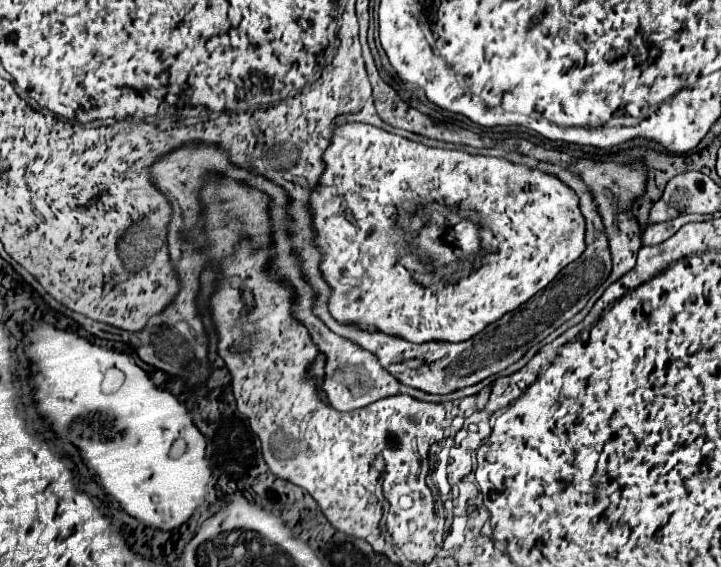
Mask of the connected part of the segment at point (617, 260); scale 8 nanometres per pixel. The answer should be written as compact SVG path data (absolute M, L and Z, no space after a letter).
M561 159L561 167L567 171L579 175L583 183L587 183L587 189L591 191L599 217L603 219L603 227L607 231L609 247L611 247L611 275L607 279L619 279L623 277L637 259L637 251L641 247L641 229L637 225L637 219L631 213L631 203L637 195L645 191L645 171L643 165L619 165L619 163L599 163L589 159L577 159L577 161L565 161Z

